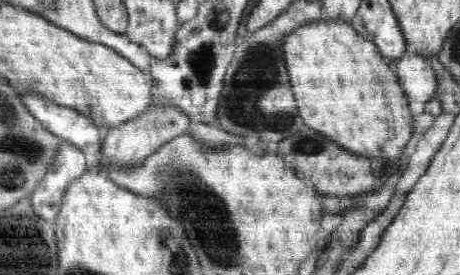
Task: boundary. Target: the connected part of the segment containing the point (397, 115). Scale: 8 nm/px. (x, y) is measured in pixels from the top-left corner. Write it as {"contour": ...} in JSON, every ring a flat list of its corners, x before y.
{"contour":[[314,20,292,30,282,42,284,62,299,116,306,127,316,130,330,141,356,156,397,166,402,151,413,136,413,116,409,101,397,83,397,75,384,62,378,47,358,34,351,23,340,20]]}

